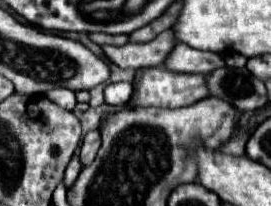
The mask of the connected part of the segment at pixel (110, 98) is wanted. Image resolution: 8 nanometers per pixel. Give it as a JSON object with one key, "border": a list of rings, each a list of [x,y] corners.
{"border":[[[109,83],[105,87],[105,103],[109,105],[127,105],[133,93],[131,83]]]}

